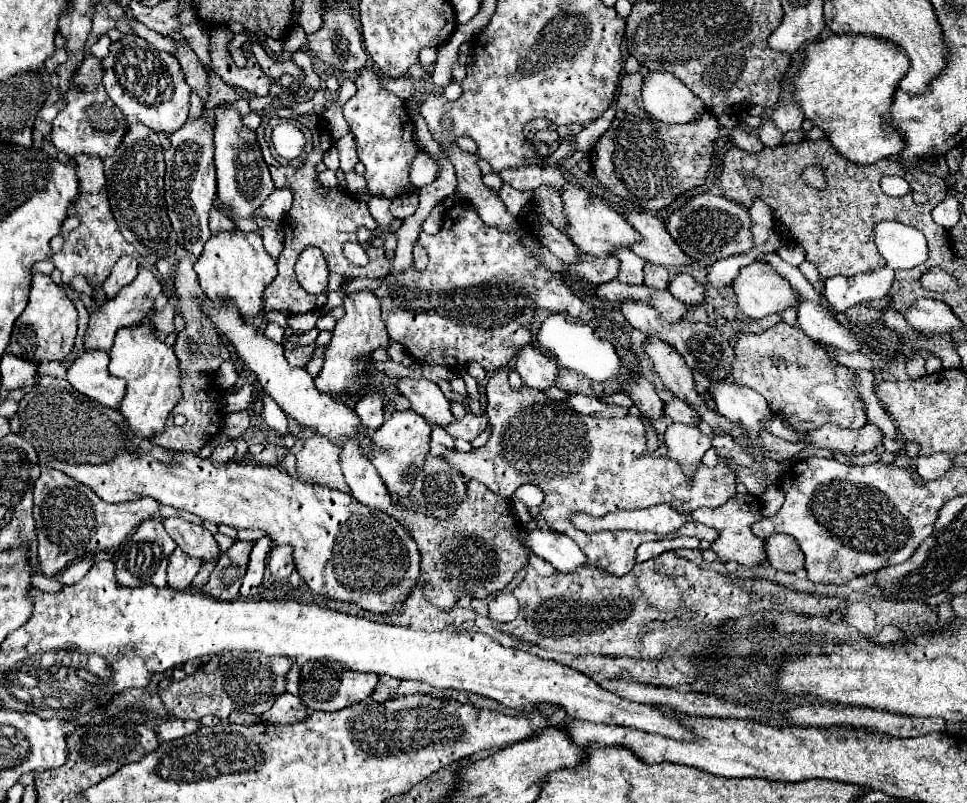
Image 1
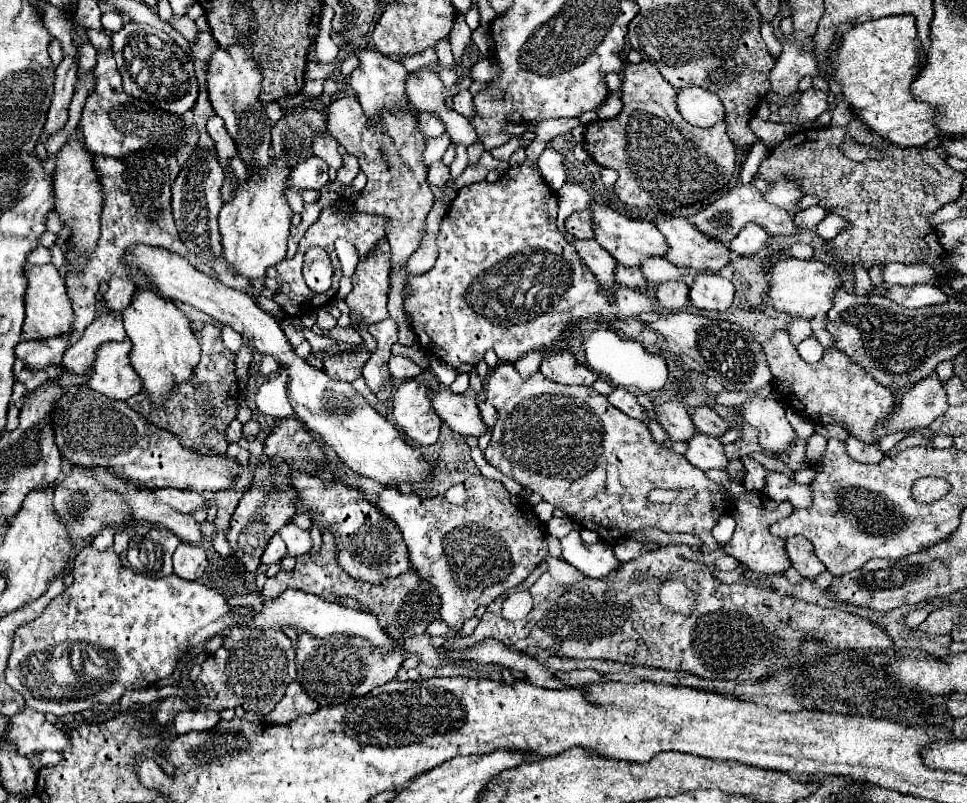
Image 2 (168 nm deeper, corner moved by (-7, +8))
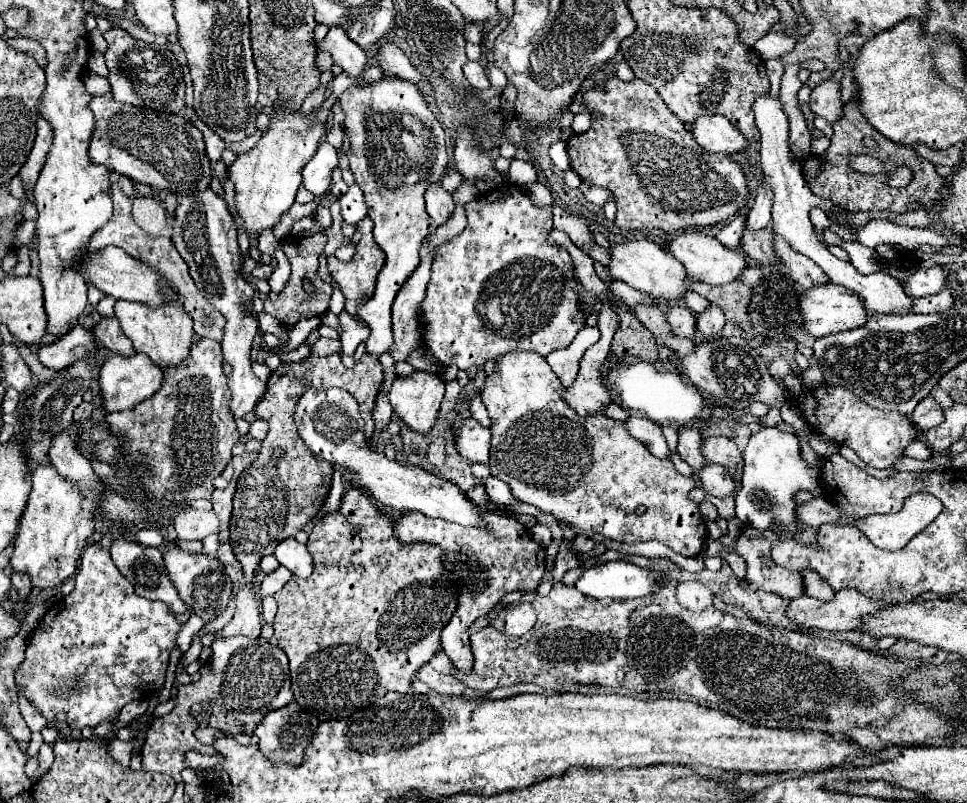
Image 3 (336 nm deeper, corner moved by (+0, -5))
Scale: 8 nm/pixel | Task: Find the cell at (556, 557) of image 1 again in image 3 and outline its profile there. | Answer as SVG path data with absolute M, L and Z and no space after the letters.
M602 562L586 568L574 586L596 600L628 600L650 594L658 582L658 572L646 572L636 564Z

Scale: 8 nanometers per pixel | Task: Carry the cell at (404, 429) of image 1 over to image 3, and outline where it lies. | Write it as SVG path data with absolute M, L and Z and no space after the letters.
M418 370L410 378L396 378L388 398L394 414L410 430L426 434L436 422L436 414L444 398L444 380Z

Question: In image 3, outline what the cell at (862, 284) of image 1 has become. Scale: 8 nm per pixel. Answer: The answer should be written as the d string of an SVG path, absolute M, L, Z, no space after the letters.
M940 266L920 268L904 282L904 292L914 298L938 294L946 286L946 276L948 276L948 272Z

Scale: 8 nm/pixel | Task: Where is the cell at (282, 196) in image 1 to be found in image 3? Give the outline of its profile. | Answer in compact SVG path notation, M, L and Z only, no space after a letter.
M322 140L318 144L318 150L314 154L314 158L302 168L302 184L306 190L310 190L314 196L320 196L328 190L330 186L330 174L332 168L338 164L336 158L336 148L332 144L328 144L326 140Z

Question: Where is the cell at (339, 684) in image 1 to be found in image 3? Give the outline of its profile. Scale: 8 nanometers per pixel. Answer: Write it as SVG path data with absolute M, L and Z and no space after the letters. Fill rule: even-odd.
M352 488L344 494L342 498L342 508L336 512L330 512L322 516L320 520L314 522L314 528L308 536L308 552L314 558L314 572L312 576L304 578L290 578L280 592L274 594L274 600L278 602L278 612L274 618L274 636L278 638L278 646L286 652L290 660L290 676L292 676L292 692L296 704L304 706L304 710L312 712L318 716L318 720L336 720L342 716L352 716L354 712L370 706L378 698L382 698L386 692L396 690L406 694L412 684L414 672L426 664L434 652L440 650L440 632L446 626L448 618L452 616L452 610L456 610L456 588L450 578L450 574L440 566L440 548L438 546L428 546L428 544L418 544L418 546L400 546L400 542L392 534L392 520L386 516L374 502L368 498L362 490ZM352 526L360 526L360 534L352 534Z

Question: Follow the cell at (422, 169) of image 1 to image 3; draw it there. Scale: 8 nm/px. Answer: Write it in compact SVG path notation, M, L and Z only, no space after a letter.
M430 184L424 198L426 198L426 212L428 212L430 220L436 222L436 226L444 224L454 210L452 194L446 192L440 184Z

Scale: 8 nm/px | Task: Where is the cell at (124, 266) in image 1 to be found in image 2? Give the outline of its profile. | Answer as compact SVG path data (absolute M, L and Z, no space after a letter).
M127 277L111 279L109 281L109 291L105 293L105 305L107 305L107 309L113 311L117 317L121 317L121 311L125 307L129 307L133 293L135 293L135 285Z

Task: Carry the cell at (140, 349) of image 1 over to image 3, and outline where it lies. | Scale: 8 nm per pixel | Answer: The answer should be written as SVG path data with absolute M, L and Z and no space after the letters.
M118 300L114 314L122 326L122 332L132 340L136 352L144 352L158 368L178 368L190 354L194 330L192 318L184 312L180 302L168 302L168 306L150 308L140 302Z

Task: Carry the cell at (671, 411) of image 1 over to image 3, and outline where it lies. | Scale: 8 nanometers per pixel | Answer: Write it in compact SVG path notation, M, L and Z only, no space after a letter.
M710 436L702 440L702 454L706 458L706 462L716 462L720 466L732 466L742 462L742 454L736 448L736 444L726 438L726 436Z

